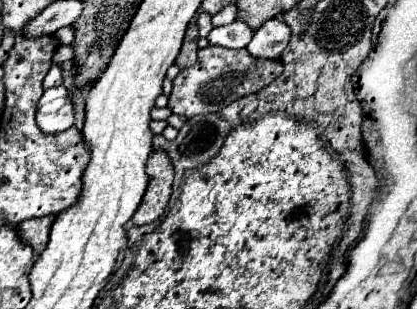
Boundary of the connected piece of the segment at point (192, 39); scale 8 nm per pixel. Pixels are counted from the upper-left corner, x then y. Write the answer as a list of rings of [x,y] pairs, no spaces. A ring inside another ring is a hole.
[[[191,23],[191,25],[187,27],[187,33],[185,33],[185,39],[183,39],[181,53],[179,53],[177,61],[175,61],[181,69],[191,67],[191,65],[197,61],[197,39],[199,39],[197,23]]]

